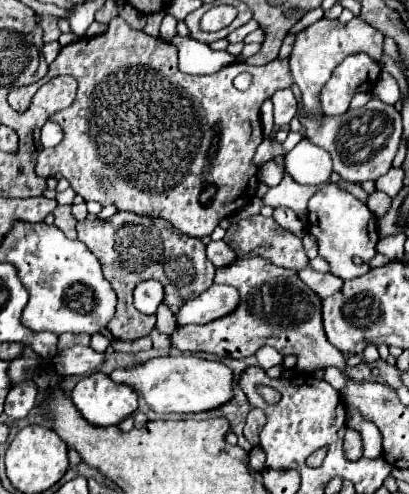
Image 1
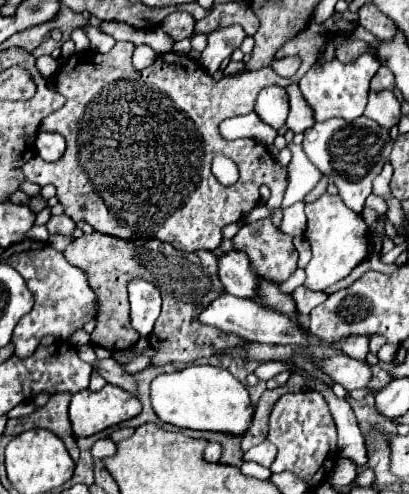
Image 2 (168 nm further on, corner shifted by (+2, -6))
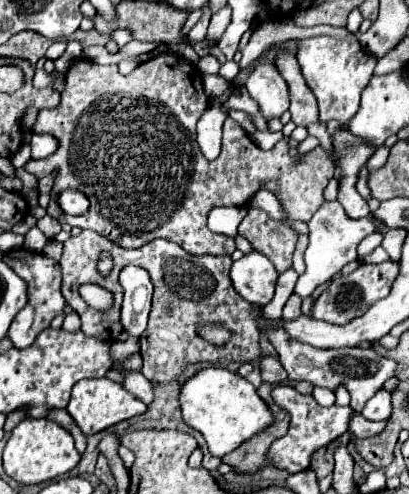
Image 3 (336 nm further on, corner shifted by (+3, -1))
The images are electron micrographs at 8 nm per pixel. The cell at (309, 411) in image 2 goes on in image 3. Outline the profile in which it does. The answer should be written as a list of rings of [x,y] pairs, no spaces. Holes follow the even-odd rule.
[[[277,385],[273,391],[271,391],[271,397],[273,401],[285,409],[291,417],[291,423],[289,423],[289,431],[285,437],[281,439],[275,439],[269,453],[267,453],[267,463],[277,467],[277,469],[285,469],[289,473],[299,473],[299,471],[305,471],[309,469],[311,465],[311,457],[317,449],[325,447],[327,443],[335,441],[339,435],[343,435],[349,427],[349,417],[351,417],[351,407],[339,407],[339,405],[333,405],[333,407],[321,407],[313,395],[303,395],[299,391],[295,391],[293,387],[287,387],[287,385]]]

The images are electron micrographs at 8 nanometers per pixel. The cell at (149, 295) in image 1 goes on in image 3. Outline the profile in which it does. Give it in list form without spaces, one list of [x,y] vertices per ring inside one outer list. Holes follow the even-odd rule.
[[[127,265],[119,275],[119,283],[125,289],[125,299],[121,309],[123,329],[129,335],[141,337],[141,333],[147,327],[147,317],[153,299],[153,283],[149,279],[149,273],[141,267]]]

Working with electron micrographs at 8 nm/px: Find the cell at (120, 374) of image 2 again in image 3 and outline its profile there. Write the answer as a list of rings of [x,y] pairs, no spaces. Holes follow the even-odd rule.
[[[123,371],[123,387],[135,395],[137,399],[141,399],[143,403],[151,403],[153,399],[153,391],[151,391],[151,383],[139,373],[139,371]]]

